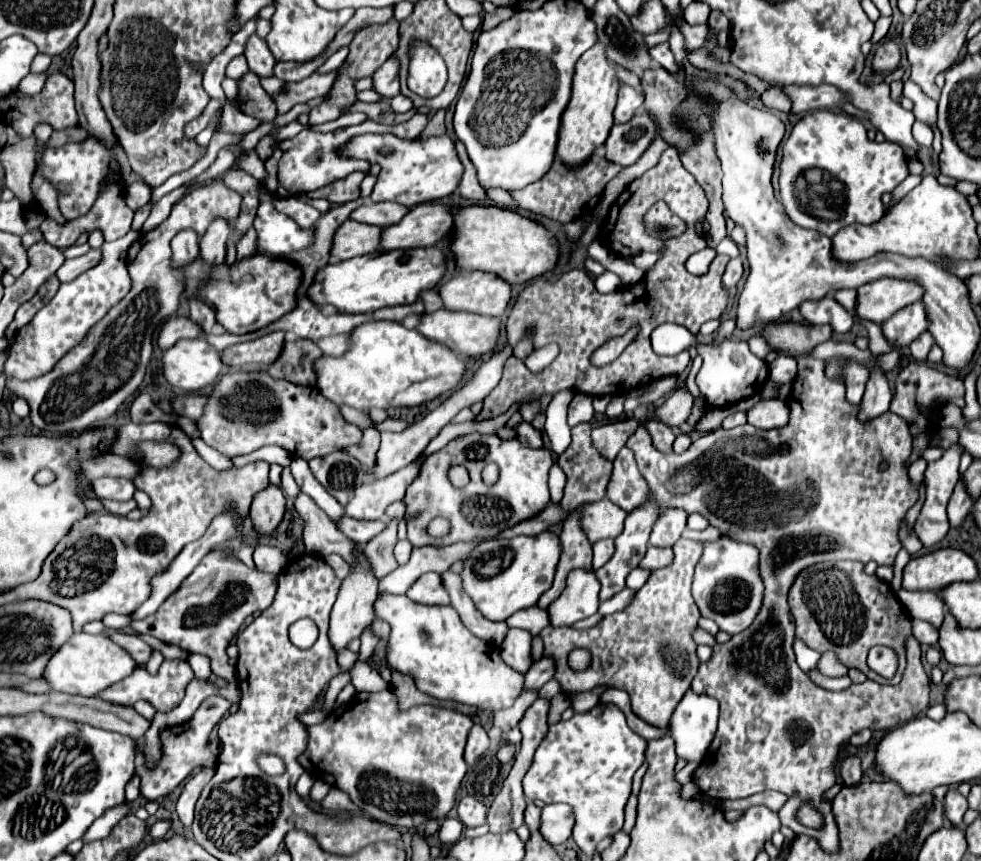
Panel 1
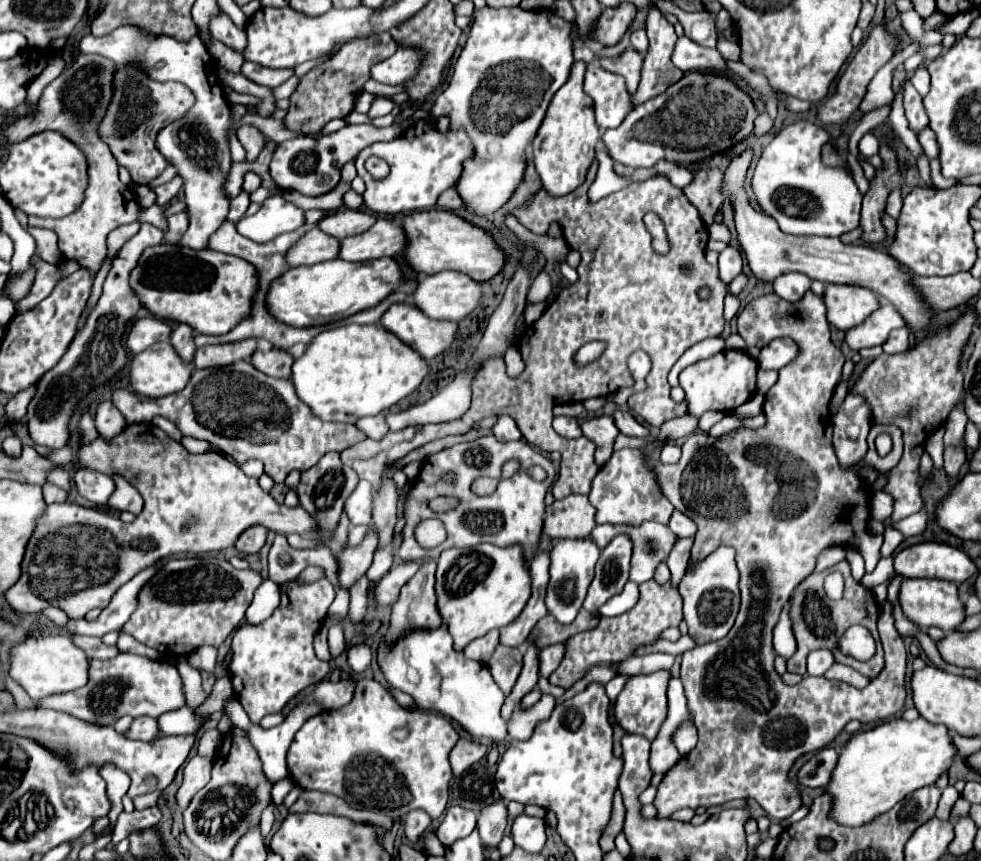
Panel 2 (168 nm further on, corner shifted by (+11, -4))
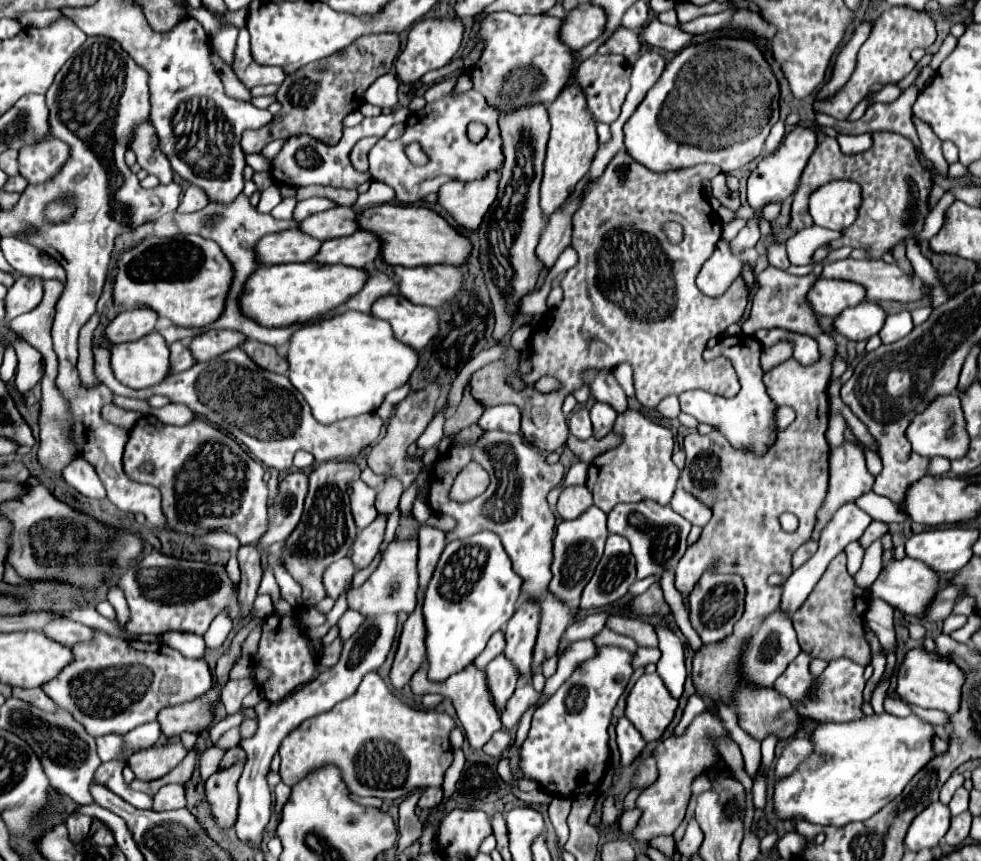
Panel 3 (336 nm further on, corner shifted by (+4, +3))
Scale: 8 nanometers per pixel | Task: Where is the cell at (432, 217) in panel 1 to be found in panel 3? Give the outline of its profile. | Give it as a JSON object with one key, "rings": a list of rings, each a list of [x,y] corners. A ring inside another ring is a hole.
{"rings":[[[357,230],[353,236],[325,242],[313,260],[321,264],[345,264],[365,268],[373,264],[379,256],[381,256],[379,236],[369,230]]]}

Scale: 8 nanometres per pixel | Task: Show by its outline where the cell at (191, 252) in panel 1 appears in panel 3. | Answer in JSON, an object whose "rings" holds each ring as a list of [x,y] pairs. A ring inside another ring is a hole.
{"rings":[[[189,186],[187,192],[183,194],[183,200],[181,200],[177,212],[191,214],[191,212],[197,212],[197,210],[205,208],[205,204],[209,204],[205,192],[201,192],[201,188],[197,188],[197,186]]]}

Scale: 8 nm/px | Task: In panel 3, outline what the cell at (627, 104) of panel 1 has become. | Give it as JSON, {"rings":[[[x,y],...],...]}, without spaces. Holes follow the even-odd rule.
{"rings":[[[593,54],[591,58],[579,64],[575,72],[575,80],[581,84],[587,96],[587,104],[597,122],[611,124],[617,120],[617,116],[621,114],[621,104],[625,102],[625,96],[629,92],[629,76],[631,76],[631,64],[623,56],[615,56],[615,54],[607,54],[607,56]]]}

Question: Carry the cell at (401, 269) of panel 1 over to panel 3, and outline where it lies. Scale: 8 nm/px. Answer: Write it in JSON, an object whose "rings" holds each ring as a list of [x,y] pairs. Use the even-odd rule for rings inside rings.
{"rings":[[[313,260],[301,264],[277,264],[269,268],[259,268],[245,284],[241,306],[245,314],[249,314],[249,318],[265,326],[305,324],[343,306],[349,296],[361,290],[361,284],[365,284],[365,276],[369,276],[365,268],[313,264]]]}

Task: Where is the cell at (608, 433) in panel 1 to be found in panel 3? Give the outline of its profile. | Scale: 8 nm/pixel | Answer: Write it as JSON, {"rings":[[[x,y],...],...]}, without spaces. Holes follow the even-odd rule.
{"rings":[[[597,402],[593,408],[591,408],[591,422],[593,422],[593,436],[595,438],[603,438],[607,436],[611,430],[613,430],[613,424],[617,420],[617,412],[609,406],[609,404],[603,404],[603,402]]]}

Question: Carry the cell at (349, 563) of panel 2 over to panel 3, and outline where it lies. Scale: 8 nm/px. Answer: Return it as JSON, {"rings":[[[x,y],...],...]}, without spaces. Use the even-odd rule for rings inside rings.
{"rings":[[[385,480],[385,484],[379,488],[379,494],[377,494],[377,502],[375,502],[377,512],[389,516],[393,510],[397,510],[401,494],[403,494],[401,482],[397,482],[397,480]]]}

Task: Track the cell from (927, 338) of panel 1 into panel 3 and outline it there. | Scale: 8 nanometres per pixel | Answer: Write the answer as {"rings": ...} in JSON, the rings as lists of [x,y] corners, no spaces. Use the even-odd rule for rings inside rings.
{"rings":[[[899,312],[899,314],[889,316],[889,320],[885,322],[885,328],[879,332],[879,336],[885,344],[891,344],[891,342],[897,342],[897,340],[905,338],[911,330],[913,330],[911,314],[909,312]]]}

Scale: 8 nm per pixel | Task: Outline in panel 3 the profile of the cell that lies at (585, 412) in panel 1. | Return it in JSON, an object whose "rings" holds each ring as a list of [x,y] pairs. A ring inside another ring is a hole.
{"rings":[[[577,410],[577,412],[569,418],[569,430],[571,430],[571,434],[573,434],[575,438],[579,438],[579,440],[587,440],[589,436],[593,436],[589,412],[587,412],[587,410]]]}

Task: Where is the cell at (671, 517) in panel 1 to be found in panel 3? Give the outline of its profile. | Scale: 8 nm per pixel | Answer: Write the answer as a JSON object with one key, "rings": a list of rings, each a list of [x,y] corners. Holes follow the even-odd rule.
{"rings":[[[633,410],[619,414],[613,430],[623,436],[623,444],[597,456],[587,476],[587,486],[593,492],[595,506],[601,508],[605,514],[609,514],[611,508],[621,502],[653,500],[661,506],[667,506],[679,480],[679,468],[671,460],[675,446],[673,432],[669,428],[649,422],[643,414]]]}

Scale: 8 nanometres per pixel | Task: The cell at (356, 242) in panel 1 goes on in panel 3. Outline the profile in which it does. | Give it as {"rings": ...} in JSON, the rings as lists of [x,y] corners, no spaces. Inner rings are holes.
{"rings":[[[299,228],[269,234],[259,240],[257,256],[263,264],[287,264],[287,262],[309,262],[309,256],[321,248],[321,240],[301,232]]]}

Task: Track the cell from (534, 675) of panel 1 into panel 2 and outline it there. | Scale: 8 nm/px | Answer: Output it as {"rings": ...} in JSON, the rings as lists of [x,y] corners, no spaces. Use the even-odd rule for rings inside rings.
{"rings":[[[556,643],[556,645],[548,645],[540,651],[540,675],[548,677],[564,659],[566,653],[566,643]]]}

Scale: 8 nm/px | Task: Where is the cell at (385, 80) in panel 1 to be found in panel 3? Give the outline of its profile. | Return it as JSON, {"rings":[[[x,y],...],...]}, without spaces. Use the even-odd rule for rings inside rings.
{"rings":[[[421,20],[417,22],[407,36],[407,44],[395,60],[395,72],[401,82],[417,82],[425,72],[443,68],[451,62],[455,52],[459,50],[463,38],[463,24],[457,20]]]}

